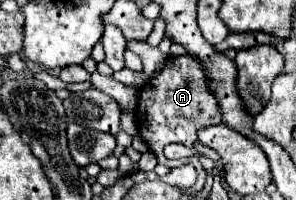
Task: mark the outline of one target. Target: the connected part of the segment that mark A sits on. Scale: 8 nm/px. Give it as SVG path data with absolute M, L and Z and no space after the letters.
M190 55L170 57L166 61L166 67L158 71L152 79L148 79L148 83L140 91L138 123L140 123L142 139L148 143L150 151L156 155L161 165L175 168L173 160L167 159L163 153L168 143L180 143L186 147L194 147L204 157L210 157L212 161L220 161L220 155L212 151L210 147L204 147L196 137L196 131L200 127L220 123L220 107L210 89L210 81L206 79L206 69Z

